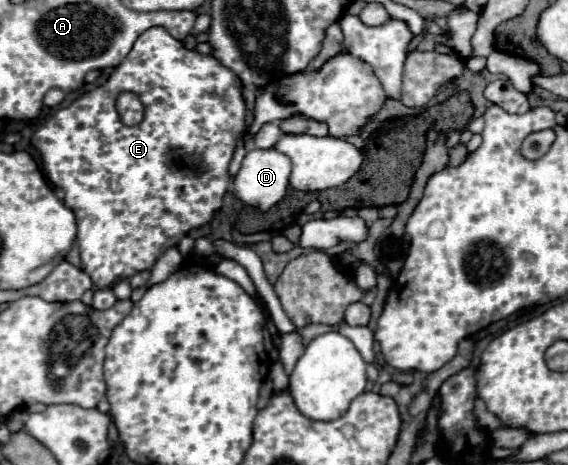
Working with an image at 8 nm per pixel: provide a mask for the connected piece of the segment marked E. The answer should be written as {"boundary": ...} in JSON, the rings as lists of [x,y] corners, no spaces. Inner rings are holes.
{"boundary":[[[154,26],[138,36],[130,54],[104,84],[86,90],[40,126],[32,136],[32,146],[42,154],[46,178],[64,192],[64,204],[76,216],[76,244],[84,272],[96,288],[108,288],[116,280],[152,270],[154,262],[190,230],[212,222],[230,186],[228,166],[236,140],[248,142],[248,138],[246,104],[232,70],[214,56],[188,50],[166,28]],[[122,92],[138,94],[144,104],[144,120],[136,126],[122,124],[118,116],[116,100]]]}

